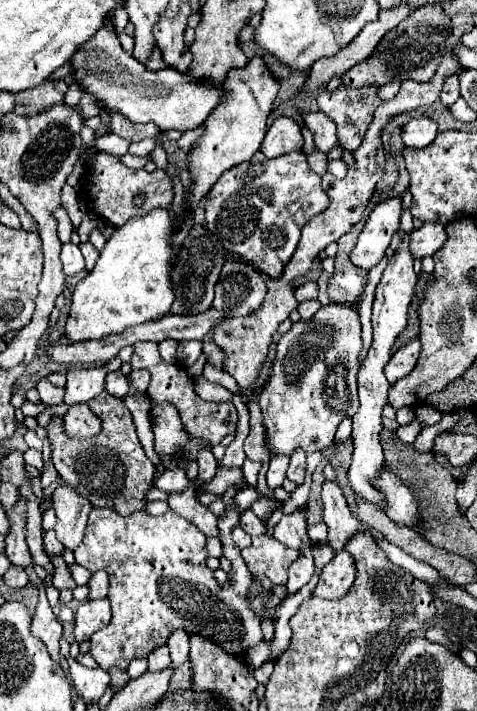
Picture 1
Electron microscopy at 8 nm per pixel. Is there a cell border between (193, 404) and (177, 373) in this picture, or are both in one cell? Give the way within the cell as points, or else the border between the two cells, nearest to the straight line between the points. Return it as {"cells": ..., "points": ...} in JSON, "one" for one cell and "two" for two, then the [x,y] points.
{"cells":"one","points":[[188,391]]}

